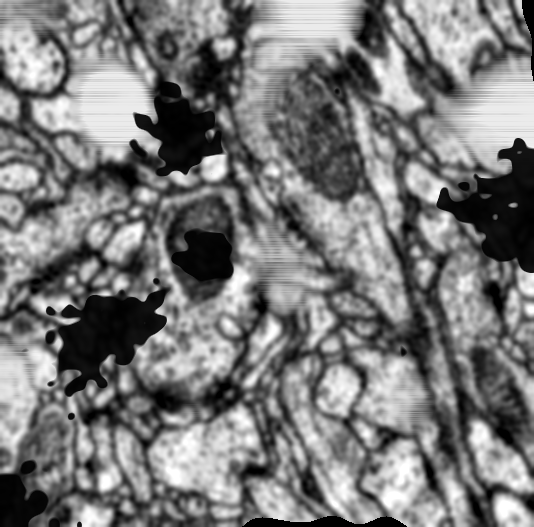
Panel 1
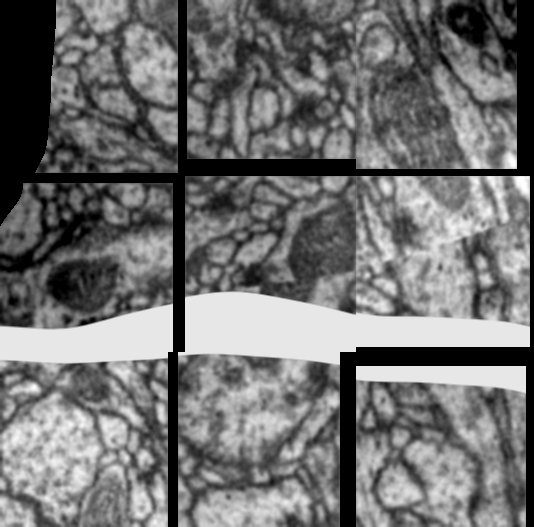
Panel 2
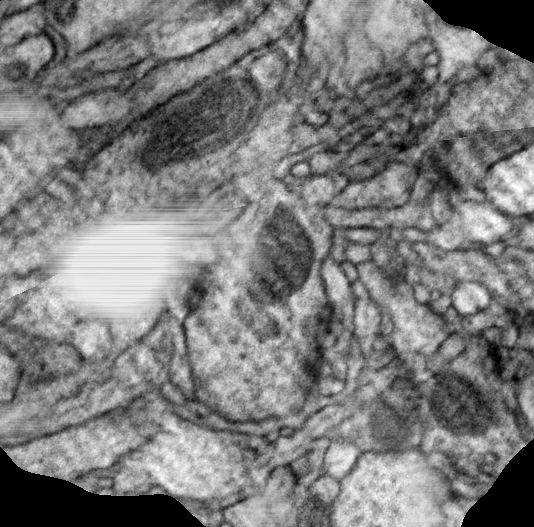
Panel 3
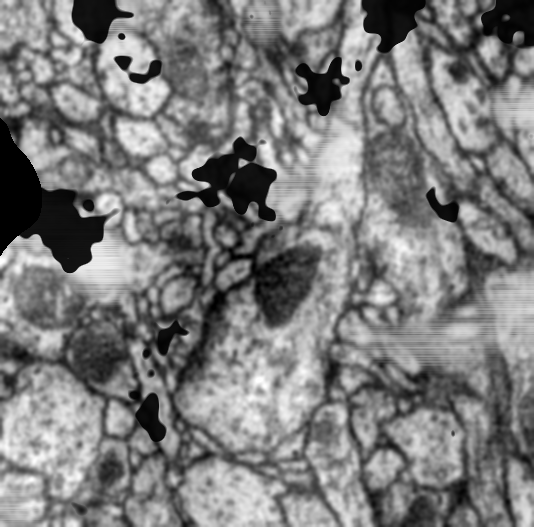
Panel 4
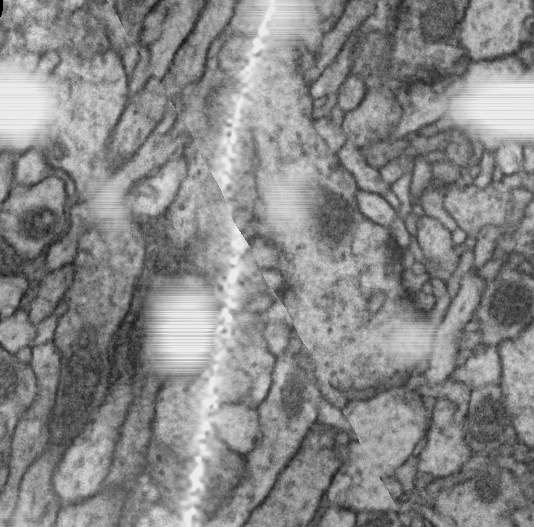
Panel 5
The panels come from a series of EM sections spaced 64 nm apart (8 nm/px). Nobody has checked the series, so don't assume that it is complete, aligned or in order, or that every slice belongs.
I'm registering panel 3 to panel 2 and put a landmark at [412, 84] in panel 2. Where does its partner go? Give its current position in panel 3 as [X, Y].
[220, 87]

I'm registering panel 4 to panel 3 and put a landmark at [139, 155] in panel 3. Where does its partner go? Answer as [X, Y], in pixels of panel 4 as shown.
[438, 256]

